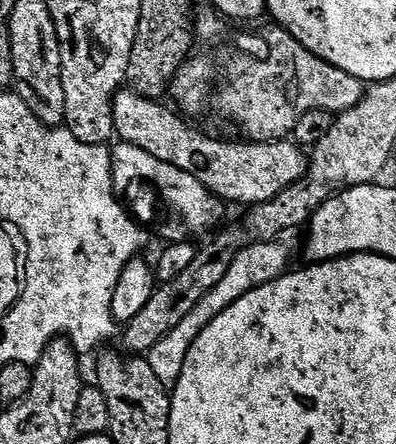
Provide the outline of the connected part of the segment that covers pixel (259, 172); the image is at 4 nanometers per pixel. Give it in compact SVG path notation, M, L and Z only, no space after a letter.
M127 87L122 91L116 93L114 101L111 103L113 109L113 123L115 124L115 131L120 142L132 145L133 147L141 147L141 151L149 151L149 155L153 155L153 159L161 159L161 163L169 163L173 167L177 167L177 171L185 171L185 175L193 175L193 179L197 179L197 183L204 185L208 191L210 191L215 197L218 197L220 201L224 203L230 203L230 201L240 201L243 207L250 207L253 205L260 205L266 201L272 201L279 192L285 190L294 181L300 180L303 174L308 170L308 158L303 153L304 150L300 146L296 145L294 140L280 139L278 141L248 141L246 139L238 139L239 141L222 141L219 137L206 137L203 133L198 133L195 129L190 129L181 118L180 114L176 112L174 108L166 109L163 106L164 102L159 99L152 99L149 97L142 97L139 93L136 93L134 89Z

